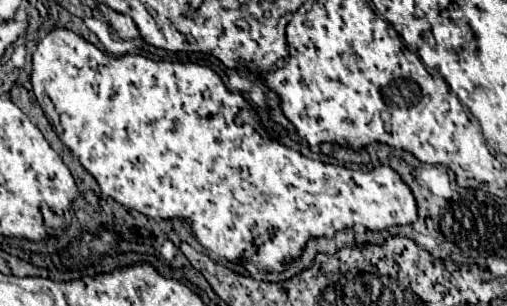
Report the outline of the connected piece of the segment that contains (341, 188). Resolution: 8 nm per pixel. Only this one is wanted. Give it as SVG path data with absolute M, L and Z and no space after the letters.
M57 27L57 29L49 31L49 35L45 35L37 43L37 49L31 55L31 75L29 75L29 79L31 79L31 85L33 85L33 93L37 95L47 119L55 127L59 139L79 157L81 165L93 175L93 179L97 181L103 195L115 199L117 203L121 203L129 209L139 211L139 213L143 213L145 217L151 217L151 219L185 219L185 221L189 221L193 237L207 251L215 253L219 259L227 259L231 263L245 259L245 261L251 261L257 269L263 269L267 273L281 273L281 271L285 271L287 263L297 261L301 257L303 247L307 245L309 239L333 237L337 231L353 229L355 225L363 225L367 231L379 233L379 231L387 231L395 225L411 225L419 217L417 199L413 197L413 191L397 175L397 171L393 171L389 165L379 165L379 167L375 167L367 173L363 173L359 169L339 167L339 165L325 165L321 161L315 161L315 159L301 155L299 151L295 151L287 145L281 145L281 143L269 139L269 135L261 127L259 117L249 107L245 97L241 93L231 93L225 87L223 79L211 67L195 65L195 63L167 63L167 61L155 63L155 61L141 57L141 55L111 57L111 55L99 51L93 43L79 37L77 33Z

